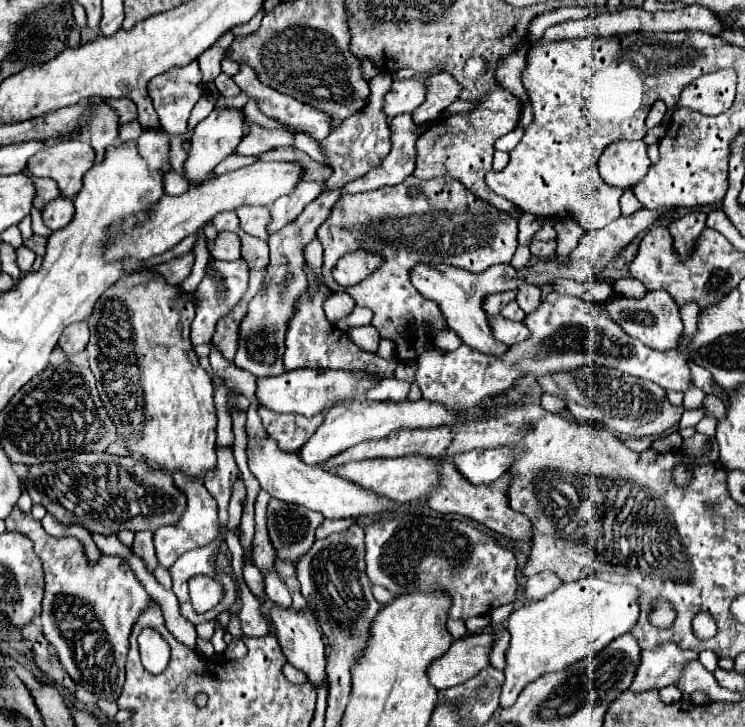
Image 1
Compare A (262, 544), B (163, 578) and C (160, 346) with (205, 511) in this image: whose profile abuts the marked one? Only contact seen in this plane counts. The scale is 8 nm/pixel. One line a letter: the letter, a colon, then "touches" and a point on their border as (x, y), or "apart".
A: apart
B: touches (163, 565)
C: touches (185, 473)

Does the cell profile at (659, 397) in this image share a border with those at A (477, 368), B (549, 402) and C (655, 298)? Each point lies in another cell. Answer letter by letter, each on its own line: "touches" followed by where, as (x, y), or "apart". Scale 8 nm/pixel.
A: touches (607, 368)
B: touches (557, 396)
C: apart

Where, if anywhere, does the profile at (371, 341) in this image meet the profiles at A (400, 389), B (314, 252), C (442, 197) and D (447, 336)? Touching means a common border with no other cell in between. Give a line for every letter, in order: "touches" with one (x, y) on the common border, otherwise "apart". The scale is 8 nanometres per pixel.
A: apart
B: apart
C: touches (376, 329)
D: apart

